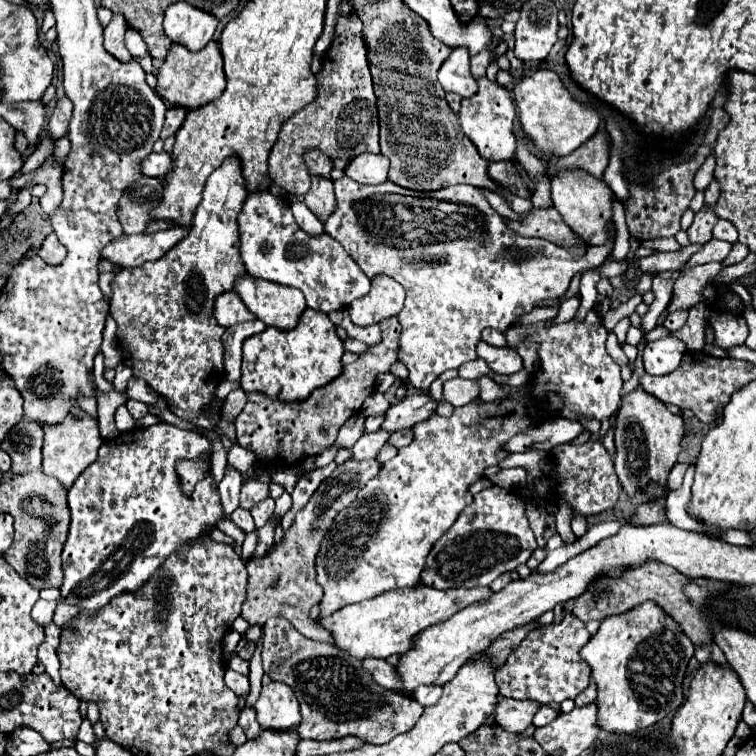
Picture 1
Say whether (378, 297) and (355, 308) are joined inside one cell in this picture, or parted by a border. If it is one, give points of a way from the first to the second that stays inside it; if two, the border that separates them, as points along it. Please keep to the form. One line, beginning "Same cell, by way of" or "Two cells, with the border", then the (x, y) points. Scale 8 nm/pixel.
Same cell, by way of (367, 309)

